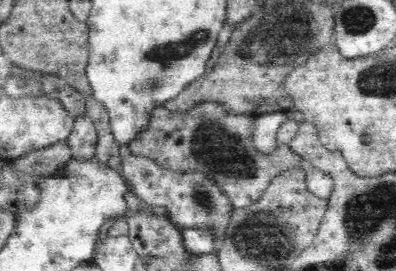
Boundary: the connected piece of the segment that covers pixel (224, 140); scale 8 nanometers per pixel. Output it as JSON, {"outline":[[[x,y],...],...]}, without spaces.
{"outline":[[[164,105],[153,108],[150,122],[128,144],[136,156],[153,160],[162,169],[182,173],[202,172],[225,192],[236,209],[254,204],[270,182],[288,168],[301,168],[305,173],[308,190],[323,199],[329,199],[334,190],[330,175],[314,168],[305,158],[296,154],[289,144],[279,144],[271,153],[254,149],[252,143],[252,114],[208,110],[204,105],[187,111],[168,111]]]}

